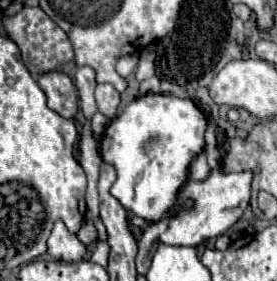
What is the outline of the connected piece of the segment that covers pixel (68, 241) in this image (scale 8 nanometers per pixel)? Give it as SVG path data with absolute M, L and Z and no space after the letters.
M57 221L49 239L47 239L47 253L55 259L55 261L67 261L67 263L75 263L81 261L85 255L85 245L77 239L77 235L69 233L69 229L65 227L63 221Z

